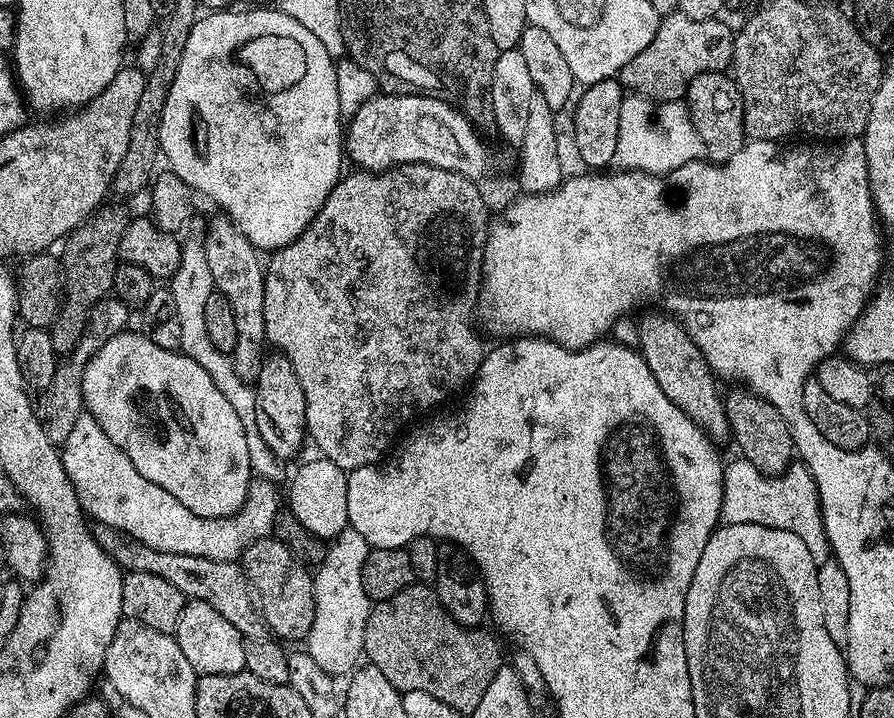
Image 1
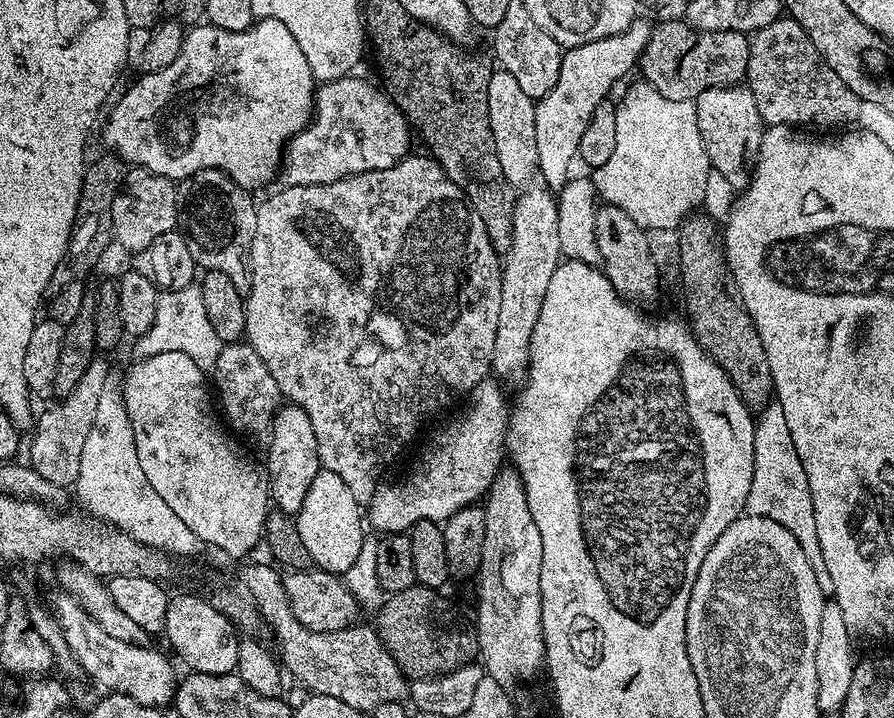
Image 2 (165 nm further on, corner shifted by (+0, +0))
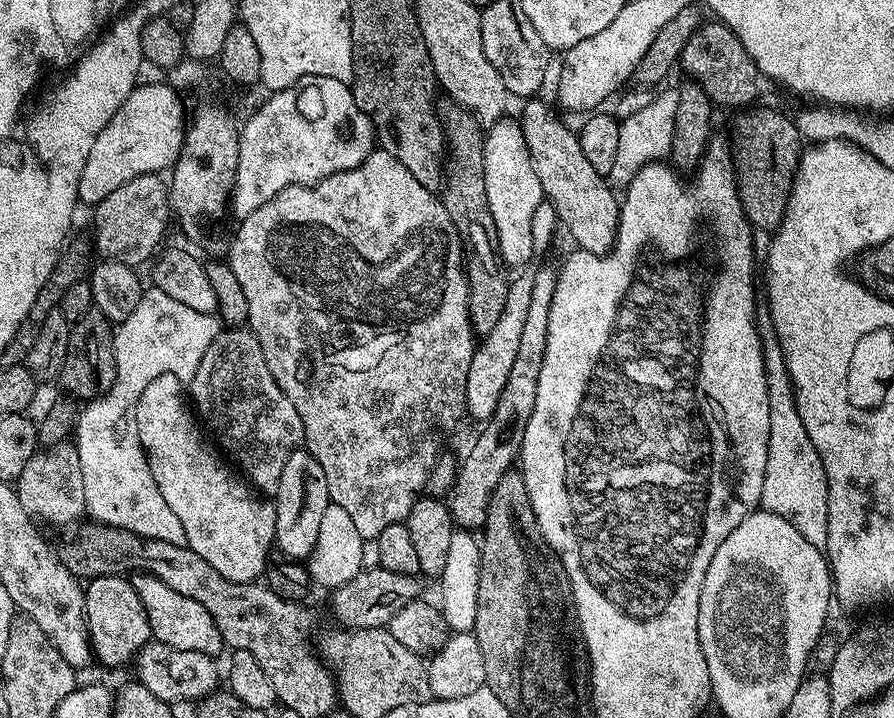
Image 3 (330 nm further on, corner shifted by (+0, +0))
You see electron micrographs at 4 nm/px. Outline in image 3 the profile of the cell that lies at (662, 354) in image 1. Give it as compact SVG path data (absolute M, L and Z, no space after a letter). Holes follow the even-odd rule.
M532 98L528 104L518 113L520 129L526 138L526 150L530 150L530 162L534 162L534 171L538 174L538 182L542 182L544 199L554 206L559 223L572 235L572 240L577 249L592 252L596 256L603 256L605 252L611 252L616 244L616 231L620 225L620 200L612 191L613 185L606 179L605 173L594 170L582 154L579 135L572 132L556 117L557 109L543 104L540 98Z

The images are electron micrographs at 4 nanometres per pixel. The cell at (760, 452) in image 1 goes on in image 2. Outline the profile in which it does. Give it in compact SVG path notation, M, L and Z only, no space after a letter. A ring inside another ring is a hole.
M688 215L678 229L678 235L680 235L680 284L684 287L684 308L688 311L686 320L696 338L696 343L728 375L734 390L738 390L738 394L744 400L744 405L749 410L761 410L770 403L774 396L774 378L770 370L770 362L766 358L766 346L762 346L762 338L758 338L758 330L754 326L750 314L730 291L730 284L726 279L724 238L721 225L715 224L708 216L700 215Z

